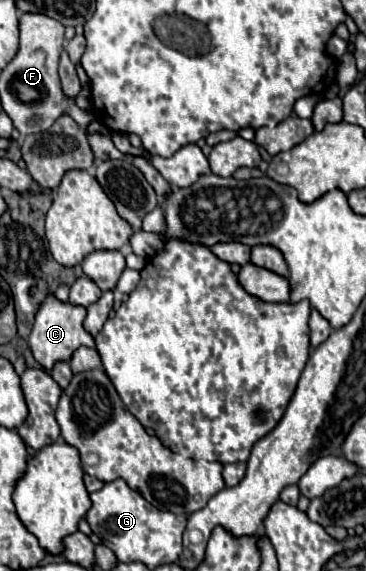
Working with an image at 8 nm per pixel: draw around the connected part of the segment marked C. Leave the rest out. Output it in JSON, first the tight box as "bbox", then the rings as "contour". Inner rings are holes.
{"bbox":[29,295,95,371],"contour":[[[55,295],[45,297],[45,301],[37,309],[35,323],[33,323],[33,329],[31,329],[31,335],[29,335],[29,347],[33,351],[33,357],[39,361],[39,365],[43,369],[51,371],[55,361],[69,361],[69,357],[73,355],[73,351],[79,345],[95,347],[93,337],[83,329],[85,313],[87,311],[81,305],[71,305],[71,303],[59,301]]]}

